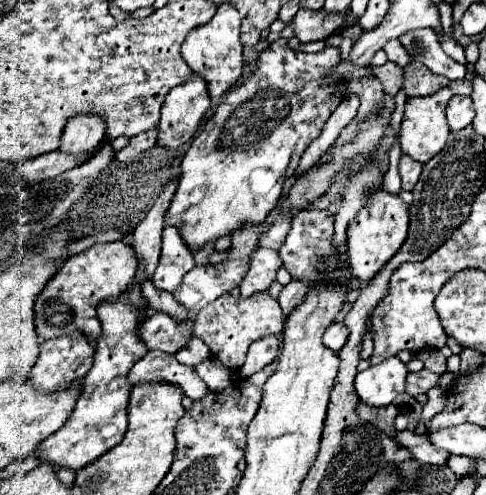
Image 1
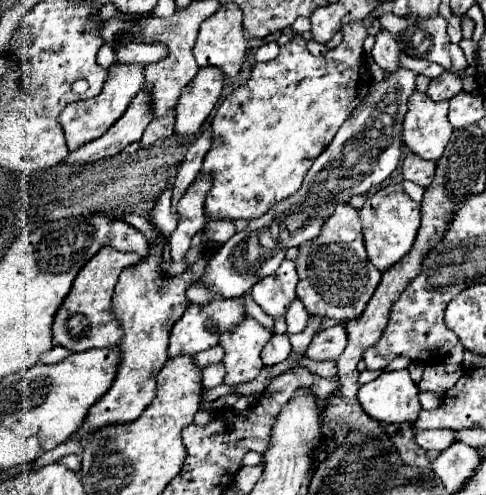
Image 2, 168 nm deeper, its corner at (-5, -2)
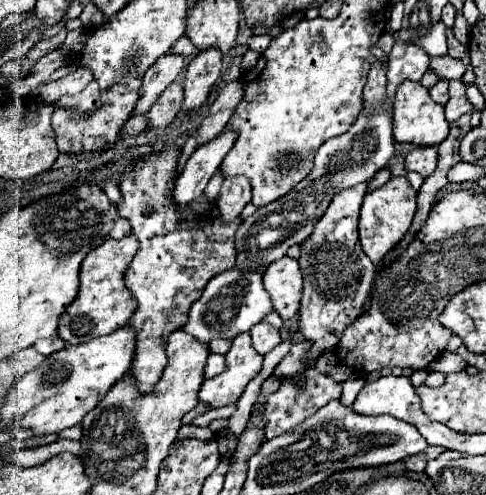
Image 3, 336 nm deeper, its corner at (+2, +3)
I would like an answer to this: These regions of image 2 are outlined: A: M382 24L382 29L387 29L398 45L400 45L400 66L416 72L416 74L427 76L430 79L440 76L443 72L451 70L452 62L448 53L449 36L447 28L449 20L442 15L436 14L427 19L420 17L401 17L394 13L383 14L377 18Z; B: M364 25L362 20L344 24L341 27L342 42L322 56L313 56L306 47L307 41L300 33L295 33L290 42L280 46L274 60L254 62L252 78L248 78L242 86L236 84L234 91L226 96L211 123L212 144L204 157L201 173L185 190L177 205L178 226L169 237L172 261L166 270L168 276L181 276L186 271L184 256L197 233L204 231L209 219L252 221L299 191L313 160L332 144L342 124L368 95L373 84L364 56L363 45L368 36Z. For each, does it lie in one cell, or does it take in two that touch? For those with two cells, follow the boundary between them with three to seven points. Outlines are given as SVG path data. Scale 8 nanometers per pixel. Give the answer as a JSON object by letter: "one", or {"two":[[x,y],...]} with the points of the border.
{"A":{"two":[[401,52],[403,51],[411,57],[428,59],[439,64],[446,71]]},"B":{"two":[[200,173],[207,174],[211,178],[211,186],[204,197],[204,217],[207,220]]}}

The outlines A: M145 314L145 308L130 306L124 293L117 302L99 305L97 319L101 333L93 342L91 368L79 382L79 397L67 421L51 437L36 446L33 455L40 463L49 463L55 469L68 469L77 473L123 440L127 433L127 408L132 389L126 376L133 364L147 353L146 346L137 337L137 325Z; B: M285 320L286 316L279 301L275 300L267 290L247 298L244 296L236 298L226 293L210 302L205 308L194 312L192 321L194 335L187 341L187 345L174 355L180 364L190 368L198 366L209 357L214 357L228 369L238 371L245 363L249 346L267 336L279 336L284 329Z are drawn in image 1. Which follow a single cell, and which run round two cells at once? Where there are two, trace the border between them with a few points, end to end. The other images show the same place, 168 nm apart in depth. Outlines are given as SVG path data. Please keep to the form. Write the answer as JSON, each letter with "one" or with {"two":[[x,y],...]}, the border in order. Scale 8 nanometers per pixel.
{"A":"one","B":{"two":[[193,335],[198,337],[207,346],[212,356]]}}

